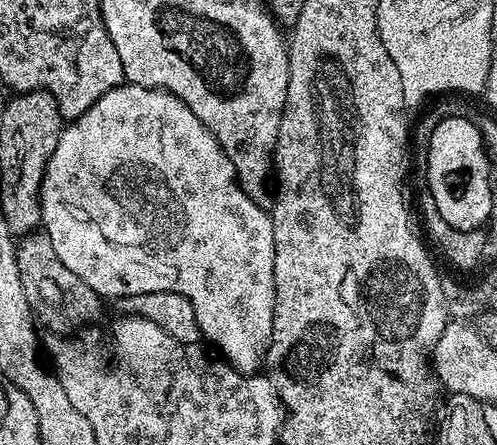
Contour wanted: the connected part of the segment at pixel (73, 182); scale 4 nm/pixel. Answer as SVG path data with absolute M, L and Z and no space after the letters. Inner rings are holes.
M121 84L106 92L106 96L99 98L83 116L65 125L46 164L40 185L40 221L43 233L50 236L50 244L54 244L54 249L58 251L58 260L62 260L62 264L66 264L66 268L70 268L70 272L75 272L81 280L86 280L86 284L90 284L90 288L94 288L101 299L119 300L129 294L178 292L178 296L186 296L186 300L190 300L203 341L213 342L221 350L217 351L224 361L229 362L239 374L255 374L265 365L272 339L272 313L276 303L271 213L246 196L236 178L234 164L230 164L230 156L226 156L216 137L204 127L198 116L194 116L194 112L190 112L190 108L186 108L186 104L182 104L182 100L168 91L151 86Z

